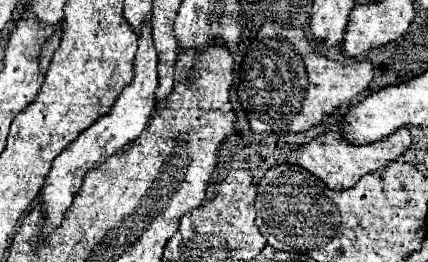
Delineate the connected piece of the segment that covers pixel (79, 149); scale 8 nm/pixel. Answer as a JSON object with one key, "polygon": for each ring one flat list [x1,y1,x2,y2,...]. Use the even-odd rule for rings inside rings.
{"polygon":[[145,25,141,31,141,37,139,37,139,51,135,57,133,81,121,91,121,95,117,97,111,111,105,113,103,117,99,117,95,121,95,125,89,127,89,131,85,131,85,135,79,135,59,155,59,159,55,159,53,169,45,179,45,185,41,189,41,203,43,203,43,213,47,215,47,231,49,233,53,227,57,227,61,223,61,217,69,209,75,193,79,191,79,185,81,185,85,173,99,167,107,157,115,155,121,149,121,145,127,145,129,141,139,137,139,133,145,129,145,123,153,115,155,85,157,85,157,73,155,71,157,71,155,47,153,47,153,39,149,37,149,29]]}

